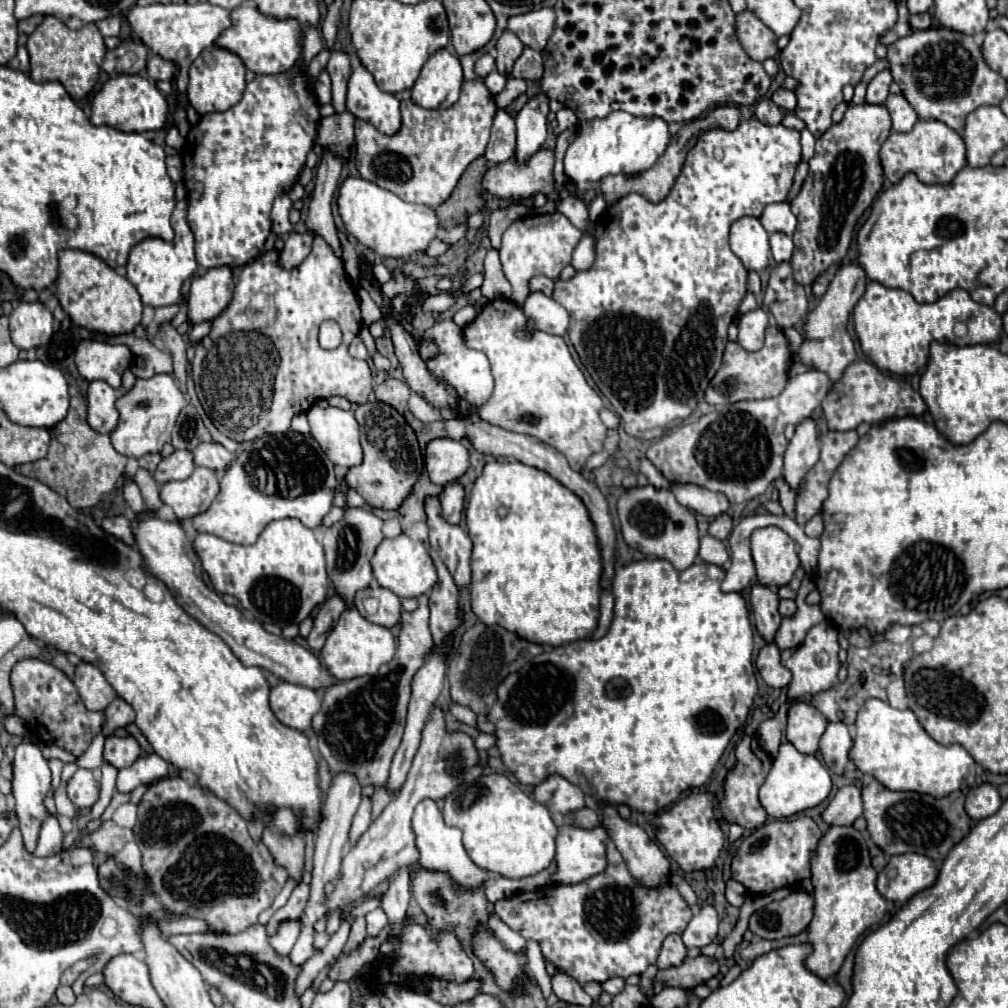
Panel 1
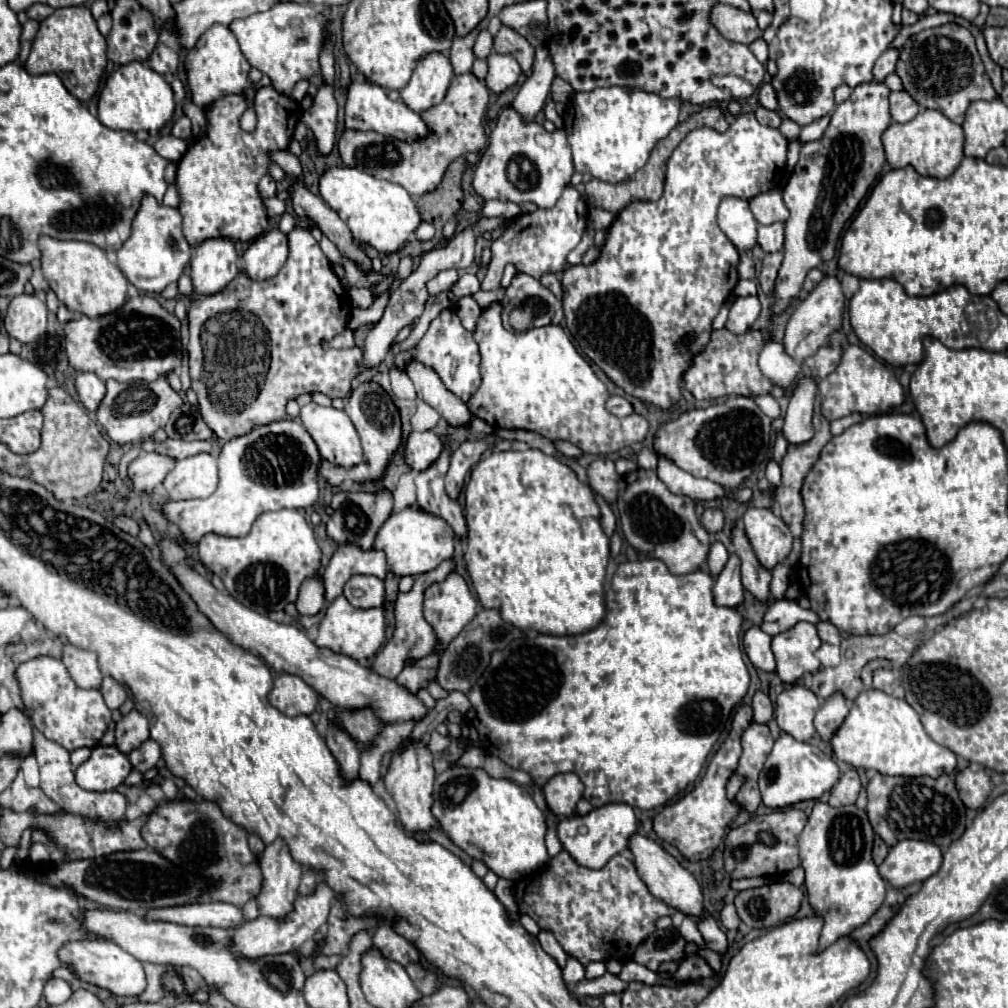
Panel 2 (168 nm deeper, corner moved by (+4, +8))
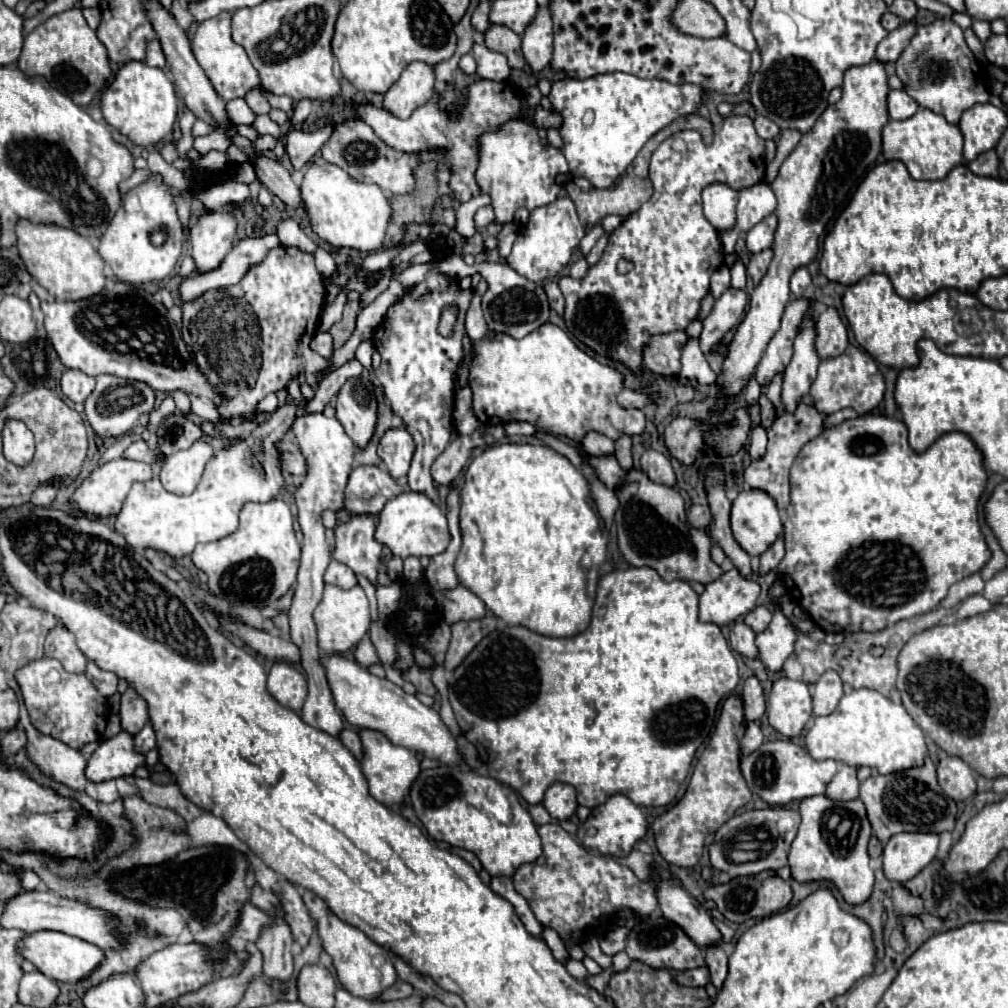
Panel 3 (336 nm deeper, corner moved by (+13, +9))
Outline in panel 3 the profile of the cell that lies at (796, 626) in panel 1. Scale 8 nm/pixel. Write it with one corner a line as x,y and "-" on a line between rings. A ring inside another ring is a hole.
757,606
755,610
751,610
747,616
745,616
745,624
749,624
757,634
759,632
763,632
767,626
769,626
769,622
771,622
771,610
767,608
767,606

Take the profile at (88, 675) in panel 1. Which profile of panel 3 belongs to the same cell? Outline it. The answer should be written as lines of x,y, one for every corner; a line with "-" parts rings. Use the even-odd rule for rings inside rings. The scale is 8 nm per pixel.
59,624
49,632
45,640
45,656
59,660
67,672
85,674
85,666
87,666
85,654
77,648
75,636
69,634
69,630
65,630

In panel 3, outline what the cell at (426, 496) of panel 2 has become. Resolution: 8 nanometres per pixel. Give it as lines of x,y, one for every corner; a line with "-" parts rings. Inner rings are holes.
429,274
421,284
407,290
405,296
389,308
385,322
373,336
375,348
381,352
381,366
377,378
385,390
385,400
391,410
403,418
409,434
417,444
407,486
413,492
429,496
441,504
437,484
431,478
431,464
449,444
453,430
453,404
455,404
455,372
463,360
463,320
469,306
471,290
461,290
455,278
443,274
-
445,308
457,308
457,324
451,336
439,334
439,320

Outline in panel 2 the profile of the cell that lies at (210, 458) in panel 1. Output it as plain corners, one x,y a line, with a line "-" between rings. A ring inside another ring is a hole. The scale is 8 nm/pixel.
150,439
144,445
144,451
152,451
152,453
160,453
160,455
170,455
172,459
180,461
184,457
192,457
200,451
210,451
210,441
182,441
182,439
166,439
162,443

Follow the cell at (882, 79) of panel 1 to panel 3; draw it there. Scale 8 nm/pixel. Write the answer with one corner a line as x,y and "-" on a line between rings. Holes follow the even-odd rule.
913,22
909,24
903,24
899,26
897,30
893,30
885,40
881,40
881,44
877,46
877,52
875,52
875,60
883,62
883,64
889,64
889,62
895,62
901,54
901,50
909,44
909,38
915,34
917,26

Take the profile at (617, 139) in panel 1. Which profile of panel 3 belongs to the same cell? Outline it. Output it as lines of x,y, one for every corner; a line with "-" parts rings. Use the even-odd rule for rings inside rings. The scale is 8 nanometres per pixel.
625,72
599,74
587,80
563,78
555,82
549,100
563,118
559,128
563,138
561,150
571,174
585,176
595,188
609,188
653,134
697,108
701,94
703,88
693,84
679,86
663,80
641,80

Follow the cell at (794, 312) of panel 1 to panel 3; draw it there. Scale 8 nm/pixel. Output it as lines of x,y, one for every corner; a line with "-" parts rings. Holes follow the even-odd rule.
763,250
759,254
753,254
751,256
751,262
747,266
747,274
753,278
753,284
757,286
761,282
761,278
765,276
769,264
771,264
771,258
773,258
773,252
771,250

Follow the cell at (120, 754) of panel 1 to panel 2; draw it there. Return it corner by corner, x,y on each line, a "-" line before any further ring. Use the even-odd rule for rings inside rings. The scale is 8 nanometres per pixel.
132,709
122,717
122,721
116,723
116,747
122,753
130,753
140,747
148,737
148,719
138,709

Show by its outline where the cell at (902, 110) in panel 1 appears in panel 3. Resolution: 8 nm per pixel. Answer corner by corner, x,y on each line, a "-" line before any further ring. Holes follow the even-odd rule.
889,90
887,108
889,108
889,118
891,120
911,118
919,110
917,102
913,98
909,98
905,90

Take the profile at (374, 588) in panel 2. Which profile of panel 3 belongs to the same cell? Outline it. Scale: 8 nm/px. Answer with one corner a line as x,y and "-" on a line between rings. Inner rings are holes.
331,560
329,568
325,572
325,584
333,584
333,586
339,586
343,590
349,590
349,588
357,586
357,576
345,564

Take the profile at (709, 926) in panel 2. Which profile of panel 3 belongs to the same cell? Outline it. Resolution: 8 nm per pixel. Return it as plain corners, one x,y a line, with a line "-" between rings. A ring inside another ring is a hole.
711,944
705,948
705,962
707,962
707,968
711,970
711,982
719,990
727,976
727,954
719,944

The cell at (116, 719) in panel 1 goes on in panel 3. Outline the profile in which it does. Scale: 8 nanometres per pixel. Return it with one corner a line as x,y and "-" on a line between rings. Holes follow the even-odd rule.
89,662
89,664
87,664
85,676
87,676
87,678
93,682
93,686
101,692
101,696
111,698
111,696
117,692
117,676
115,676
113,672
105,672
105,670
97,668
95,662

